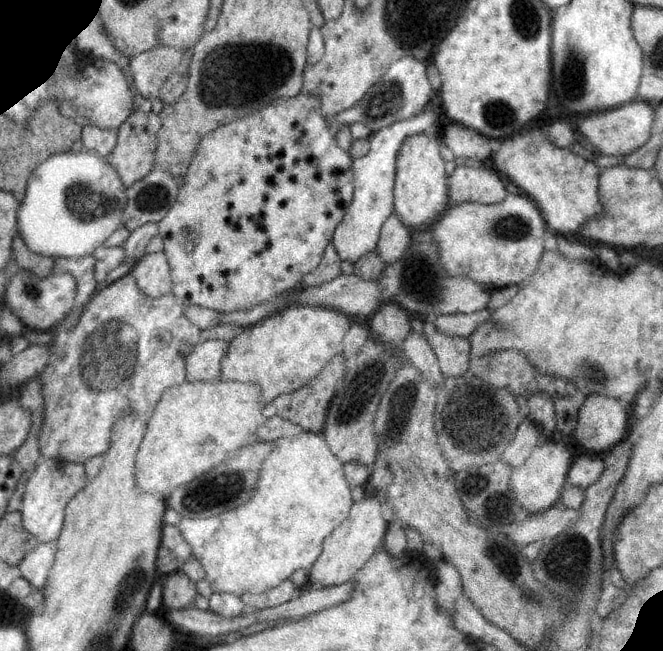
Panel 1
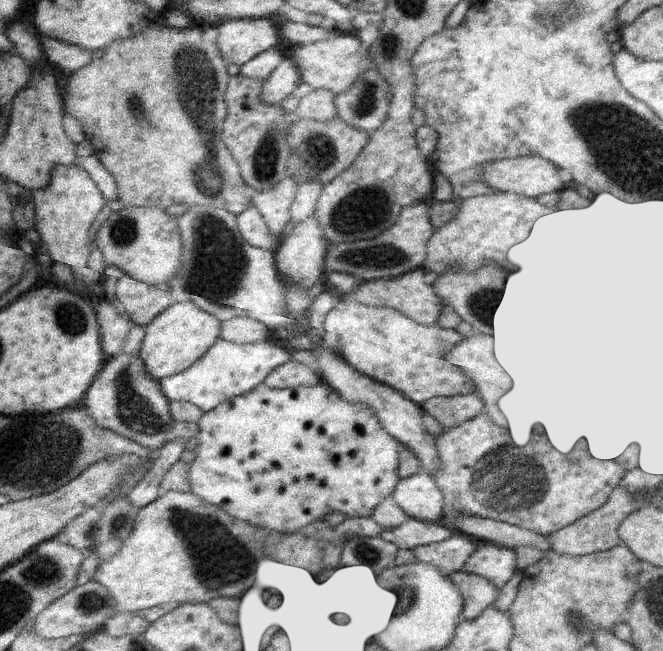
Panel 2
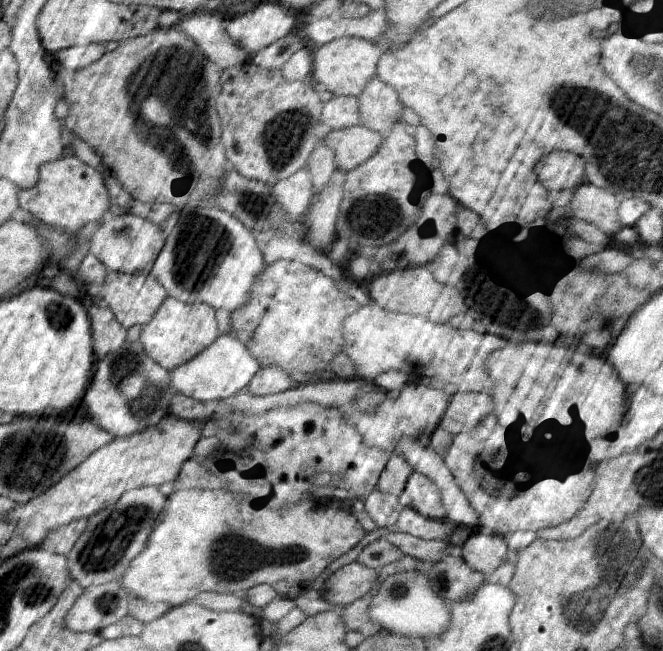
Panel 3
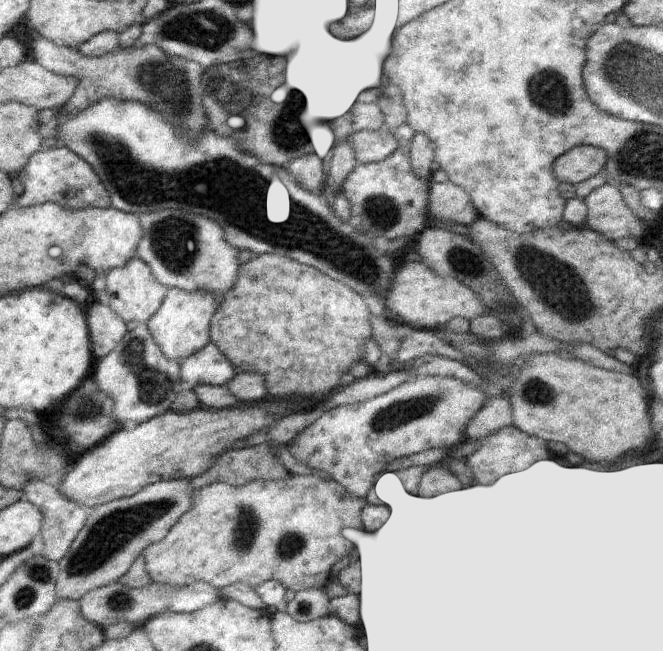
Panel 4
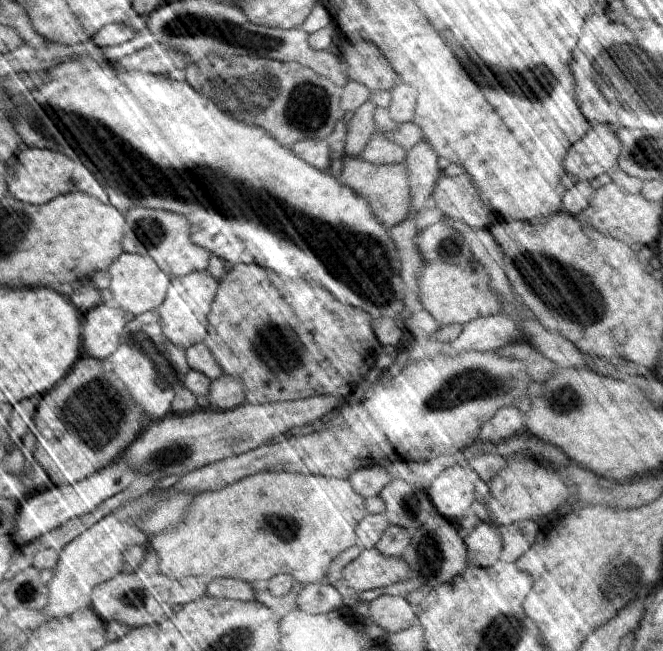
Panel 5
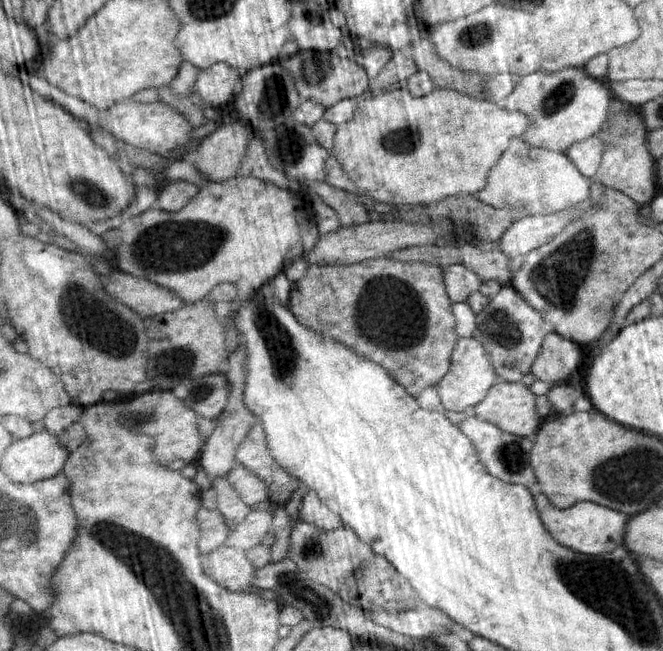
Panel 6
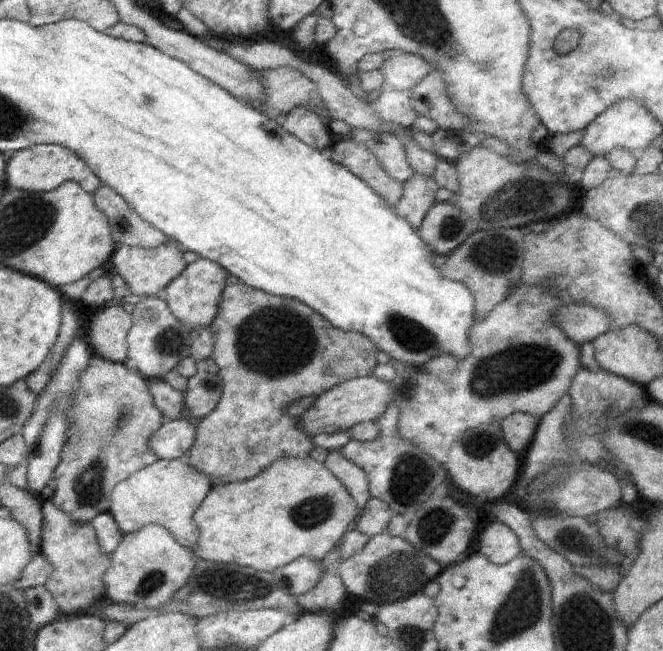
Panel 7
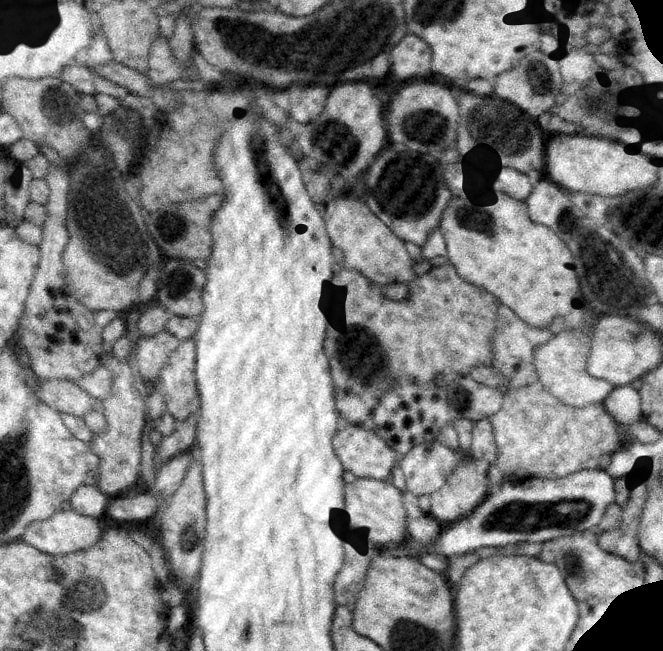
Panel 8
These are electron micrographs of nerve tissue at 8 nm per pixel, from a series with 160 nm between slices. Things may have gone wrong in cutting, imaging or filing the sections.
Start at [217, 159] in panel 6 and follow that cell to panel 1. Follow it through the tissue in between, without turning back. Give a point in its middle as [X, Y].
[151, 274]

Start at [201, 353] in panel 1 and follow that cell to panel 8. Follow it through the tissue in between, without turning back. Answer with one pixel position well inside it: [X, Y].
[306, 102]

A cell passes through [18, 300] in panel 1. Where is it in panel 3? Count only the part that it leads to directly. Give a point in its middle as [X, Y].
[485, 553]

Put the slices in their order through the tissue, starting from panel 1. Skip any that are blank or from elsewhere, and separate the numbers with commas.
1, 2, 3, 4, 5, 6, 7, 8

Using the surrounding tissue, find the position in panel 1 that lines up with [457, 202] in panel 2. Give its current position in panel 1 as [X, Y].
[346, 506]

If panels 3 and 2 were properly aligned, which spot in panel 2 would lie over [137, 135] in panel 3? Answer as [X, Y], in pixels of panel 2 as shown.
[134, 128]

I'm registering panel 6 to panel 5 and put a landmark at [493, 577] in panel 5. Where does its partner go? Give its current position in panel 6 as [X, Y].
[216, 50]

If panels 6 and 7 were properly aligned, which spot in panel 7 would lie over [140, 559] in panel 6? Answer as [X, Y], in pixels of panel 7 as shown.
[480, 62]

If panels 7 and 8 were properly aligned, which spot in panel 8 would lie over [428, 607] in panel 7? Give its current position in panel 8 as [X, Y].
[511, 89]

